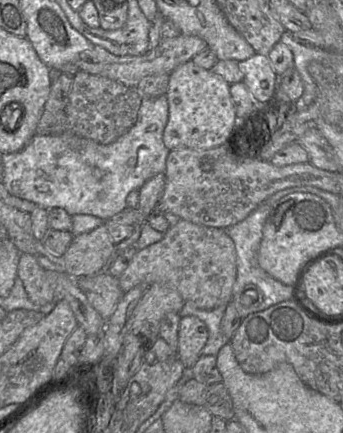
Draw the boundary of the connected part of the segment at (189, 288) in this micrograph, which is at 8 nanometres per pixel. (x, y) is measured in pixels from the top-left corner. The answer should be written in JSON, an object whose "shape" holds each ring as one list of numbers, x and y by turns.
{"shape":[[182,219,169,227,162,240,137,250,118,277,124,293,140,284,161,284,174,288,185,303,191,302,196,308,206,311,231,301,235,280,235,246,225,230]]}

